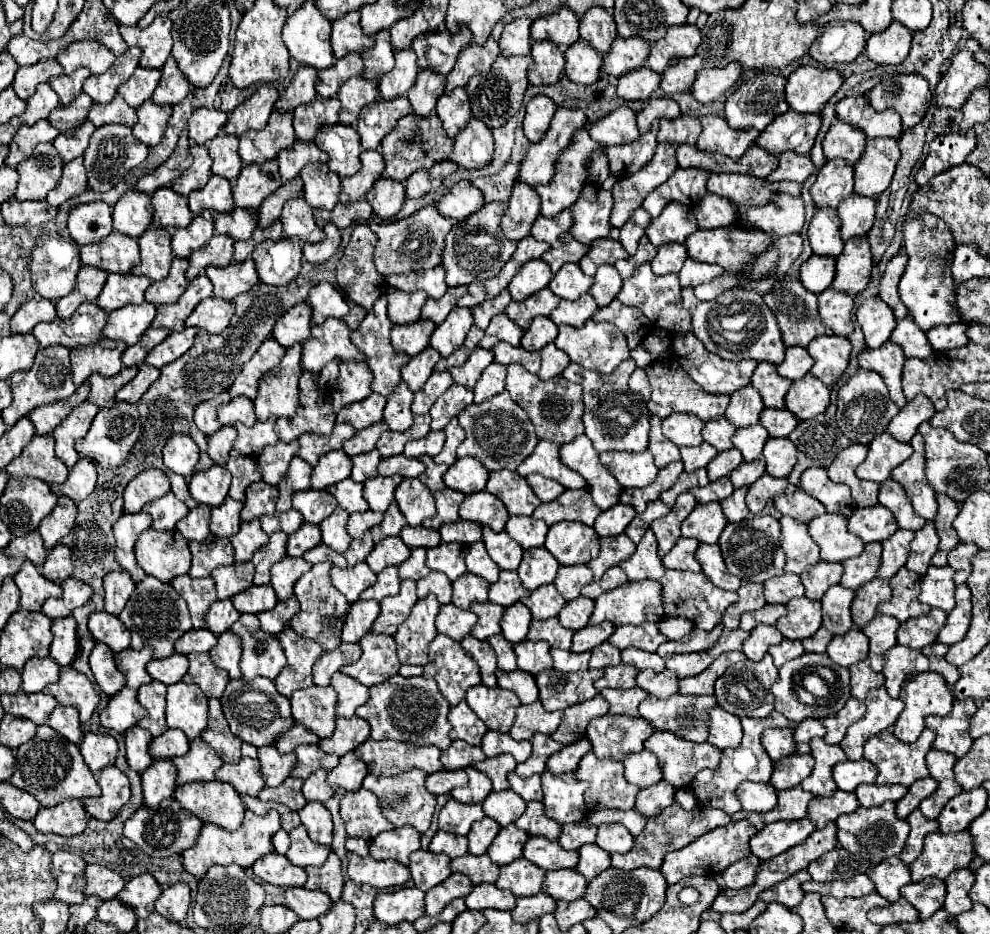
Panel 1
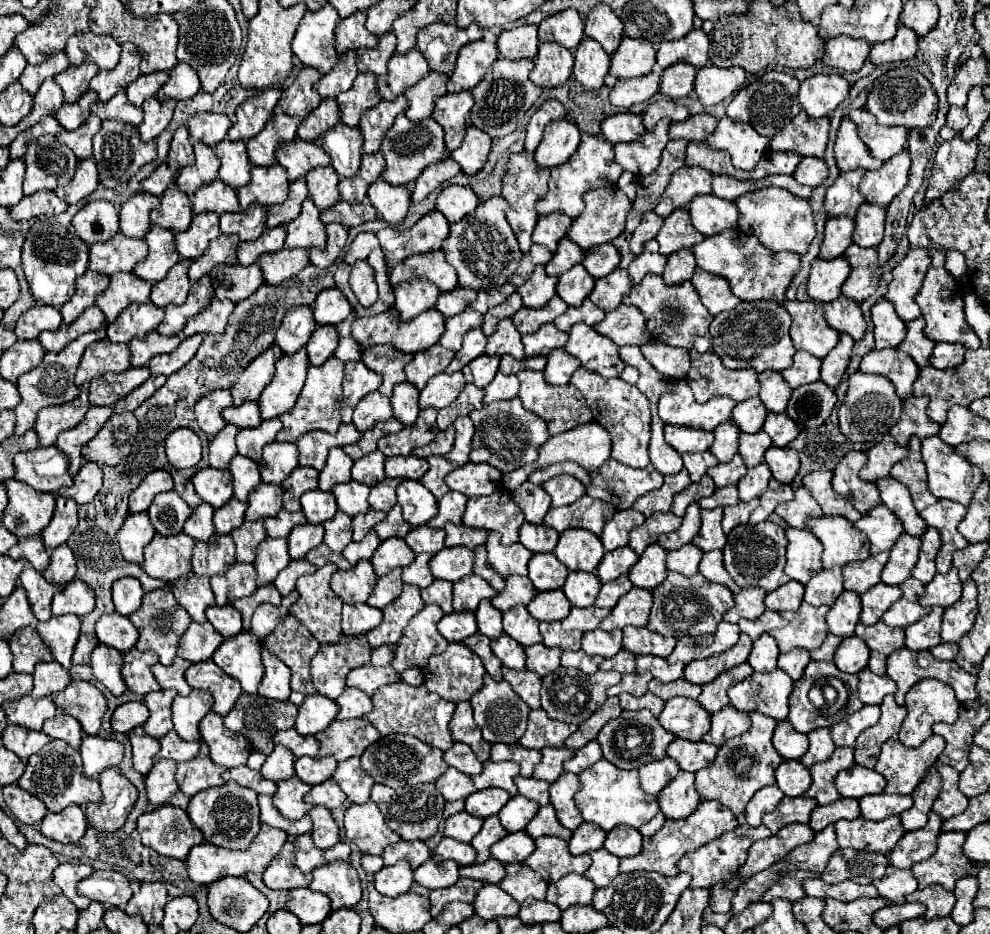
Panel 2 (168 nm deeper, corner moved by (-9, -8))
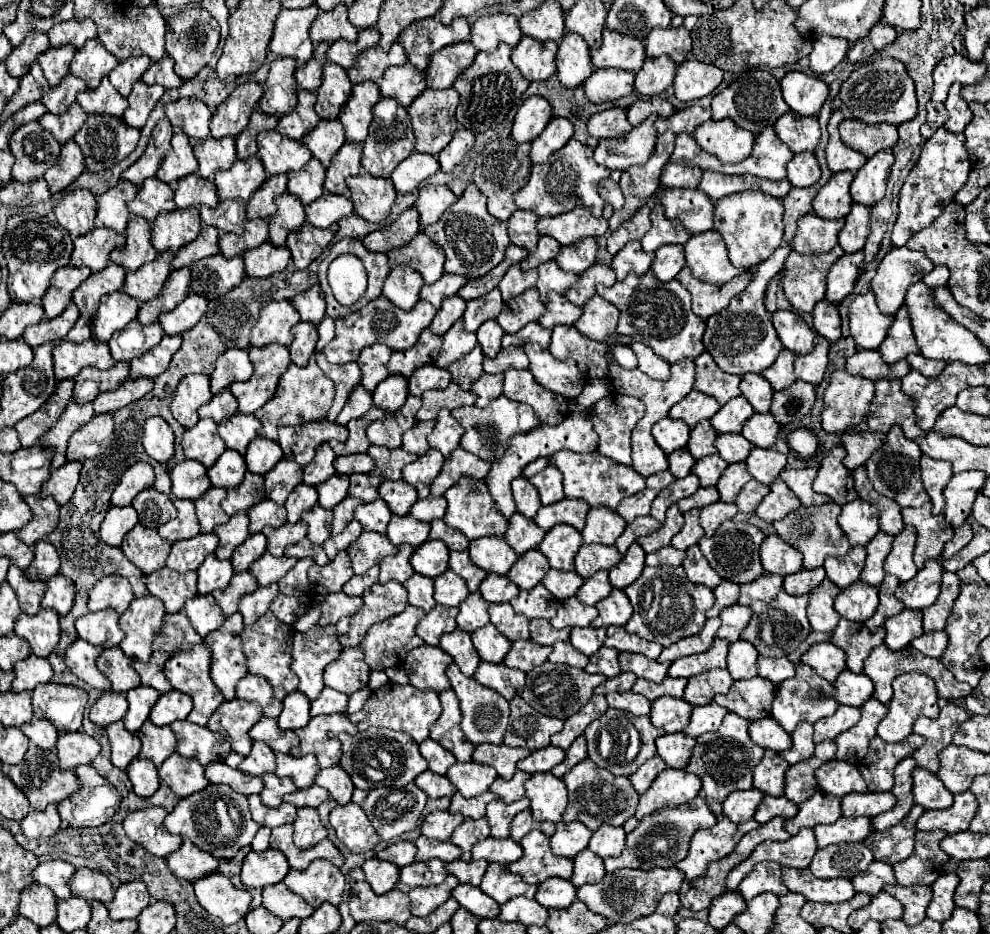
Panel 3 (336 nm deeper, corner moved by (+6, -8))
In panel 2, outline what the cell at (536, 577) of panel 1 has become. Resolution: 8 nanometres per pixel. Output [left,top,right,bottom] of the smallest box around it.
[529,553,569,591]

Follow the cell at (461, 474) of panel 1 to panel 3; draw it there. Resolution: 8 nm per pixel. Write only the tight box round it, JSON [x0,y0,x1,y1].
[432,447,492,495]

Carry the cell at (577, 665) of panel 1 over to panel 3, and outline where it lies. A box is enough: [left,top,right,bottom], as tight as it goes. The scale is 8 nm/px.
[548,641,588,669]

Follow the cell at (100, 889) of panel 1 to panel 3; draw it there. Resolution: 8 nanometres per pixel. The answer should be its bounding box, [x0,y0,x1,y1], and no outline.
[70,869,114,905]

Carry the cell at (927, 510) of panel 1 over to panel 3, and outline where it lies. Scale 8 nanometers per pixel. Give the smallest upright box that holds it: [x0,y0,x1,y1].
[866,425,930,507]

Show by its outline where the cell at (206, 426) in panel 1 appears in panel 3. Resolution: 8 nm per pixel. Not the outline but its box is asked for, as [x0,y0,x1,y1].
[170,375,212,429]

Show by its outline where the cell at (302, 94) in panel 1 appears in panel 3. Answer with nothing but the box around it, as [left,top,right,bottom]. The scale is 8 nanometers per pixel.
[258,57,296,117]

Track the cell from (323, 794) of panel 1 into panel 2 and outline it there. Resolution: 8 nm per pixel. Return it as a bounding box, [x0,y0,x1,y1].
[305,779,347,809]

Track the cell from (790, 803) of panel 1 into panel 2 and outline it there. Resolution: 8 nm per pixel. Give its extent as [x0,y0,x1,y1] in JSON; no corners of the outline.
[763,795,817,835]

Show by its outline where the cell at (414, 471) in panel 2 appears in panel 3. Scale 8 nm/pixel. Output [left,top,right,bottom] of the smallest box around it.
[368,445,418,481]

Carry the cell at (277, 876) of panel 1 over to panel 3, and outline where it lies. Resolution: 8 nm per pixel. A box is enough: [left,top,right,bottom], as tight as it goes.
[240,849,290,889]

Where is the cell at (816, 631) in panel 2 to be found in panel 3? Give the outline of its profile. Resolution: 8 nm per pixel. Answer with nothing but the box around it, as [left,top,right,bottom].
[740,591,812,657]

